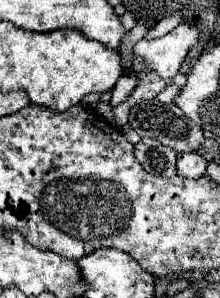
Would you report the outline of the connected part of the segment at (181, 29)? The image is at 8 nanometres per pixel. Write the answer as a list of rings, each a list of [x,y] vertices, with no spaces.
[[[181,23],[159,39],[141,39],[133,47],[133,55],[143,59],[149,73],[157,73],[161,79],[169,81],[179,71],[187,51],[197,43],[197,39],[199,31],[191,29],[191,25]]]

